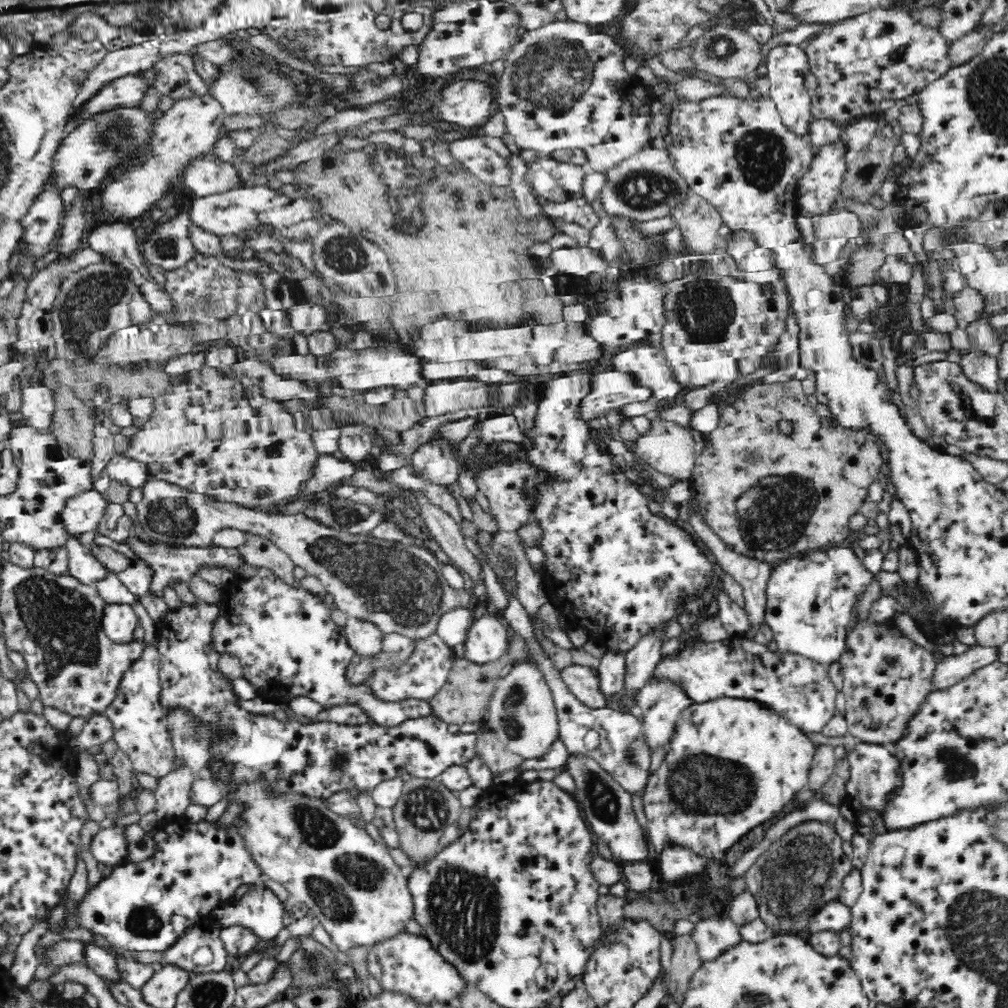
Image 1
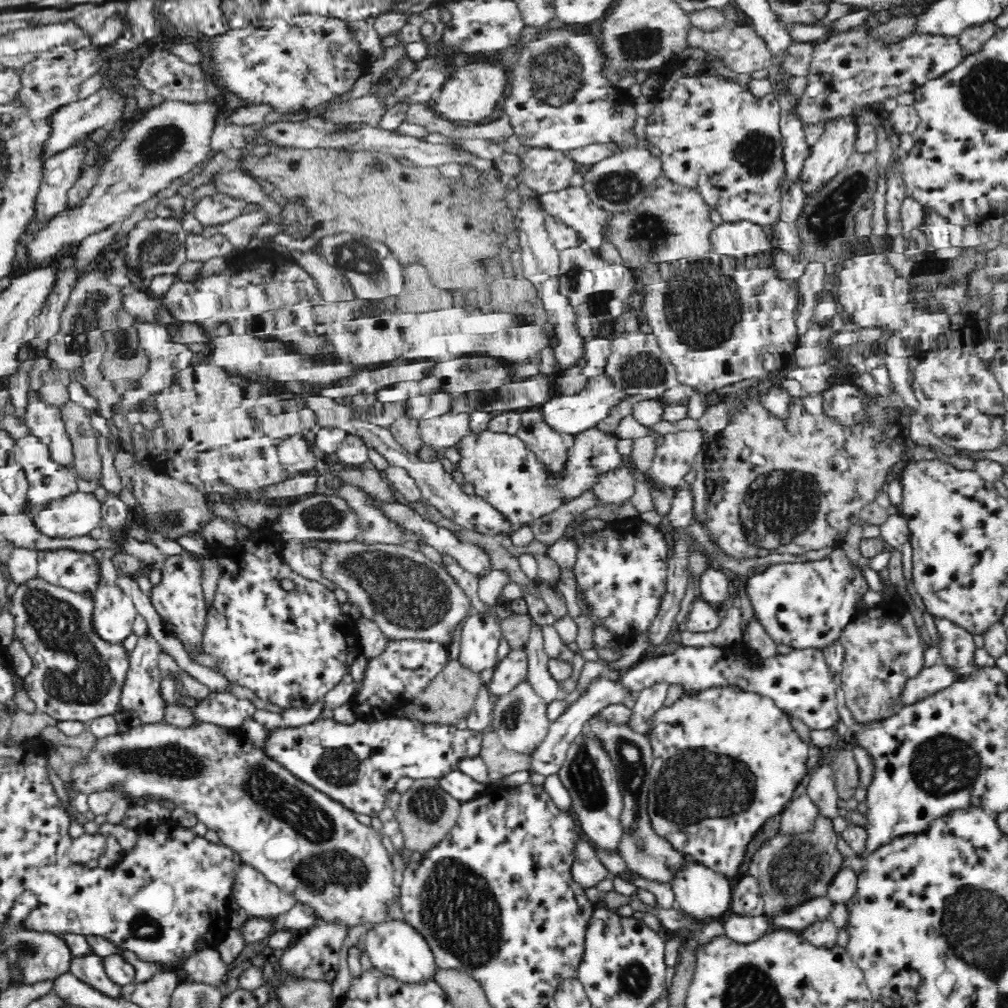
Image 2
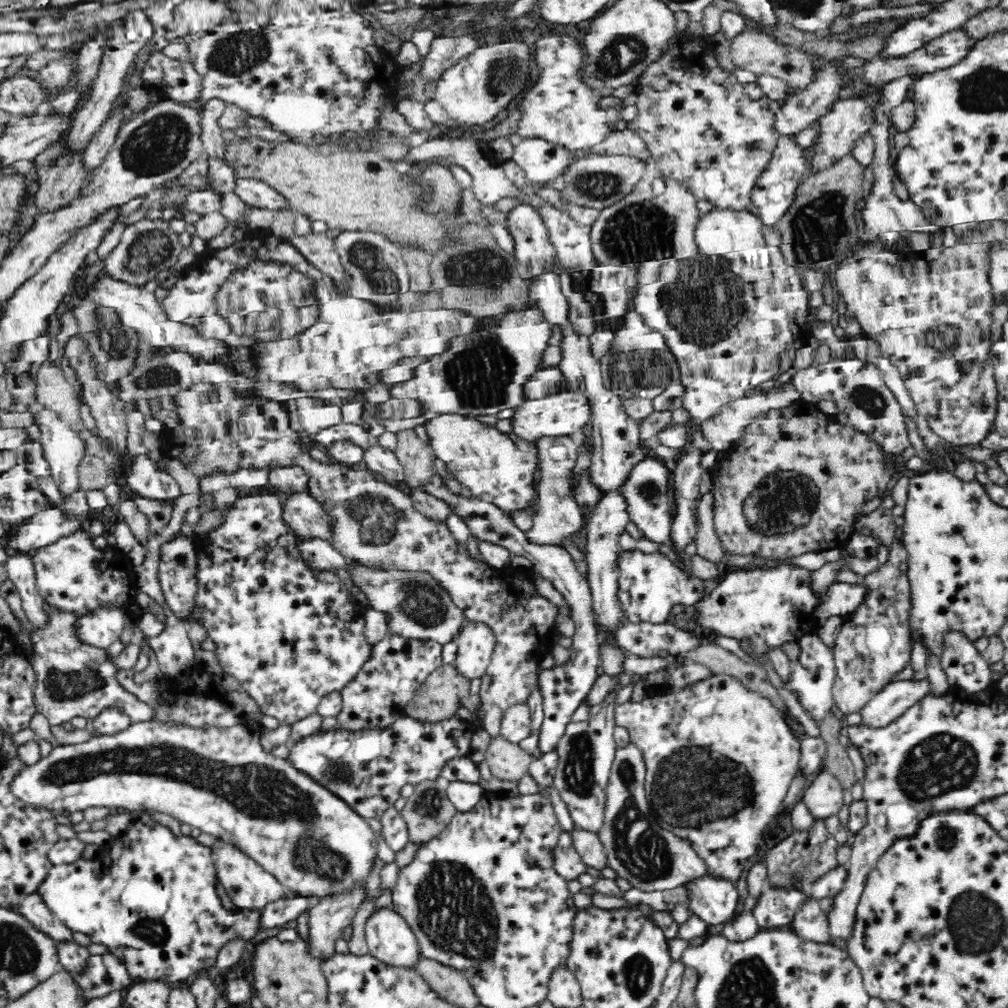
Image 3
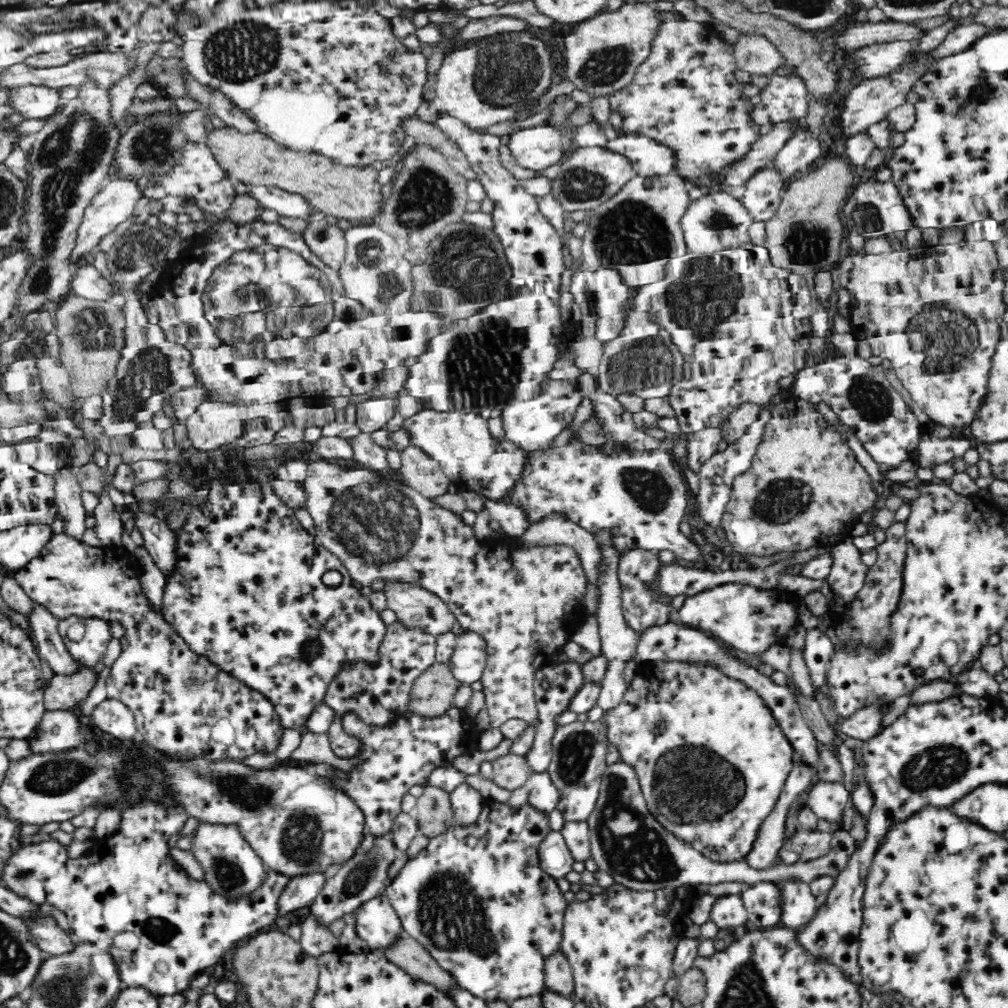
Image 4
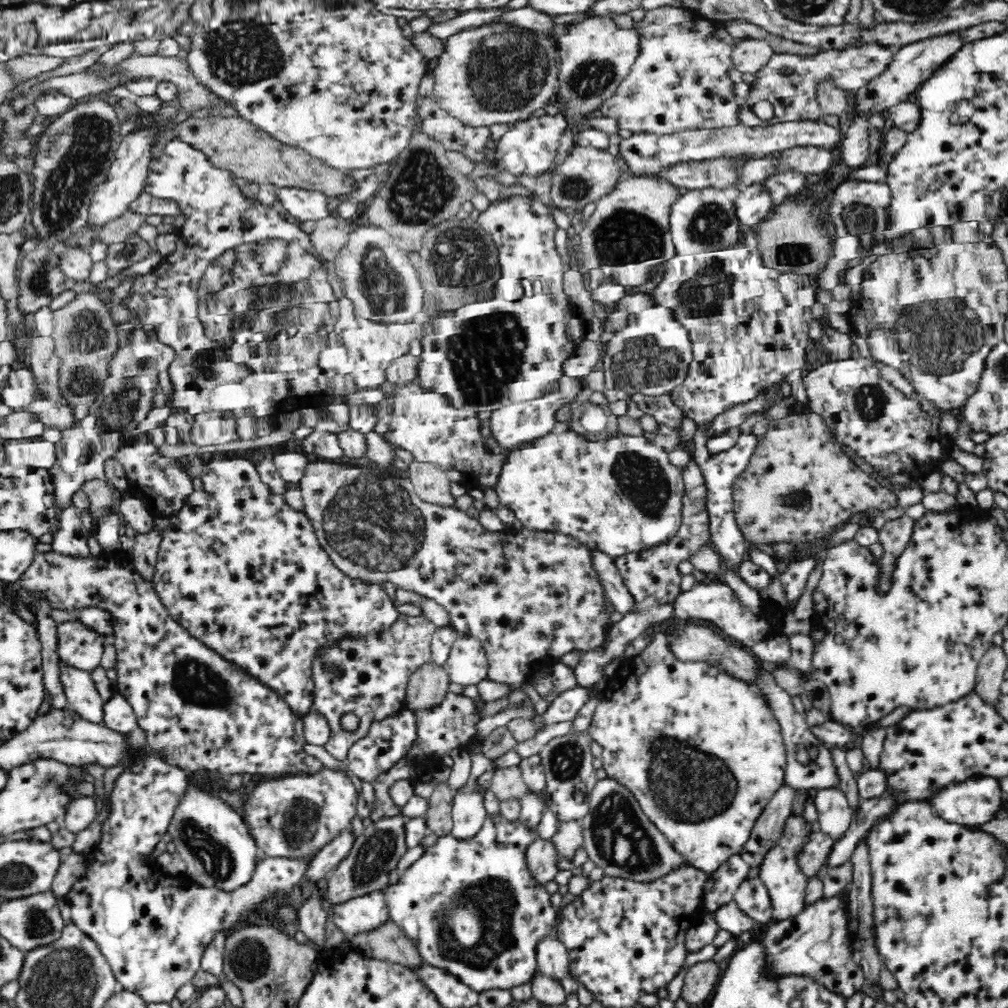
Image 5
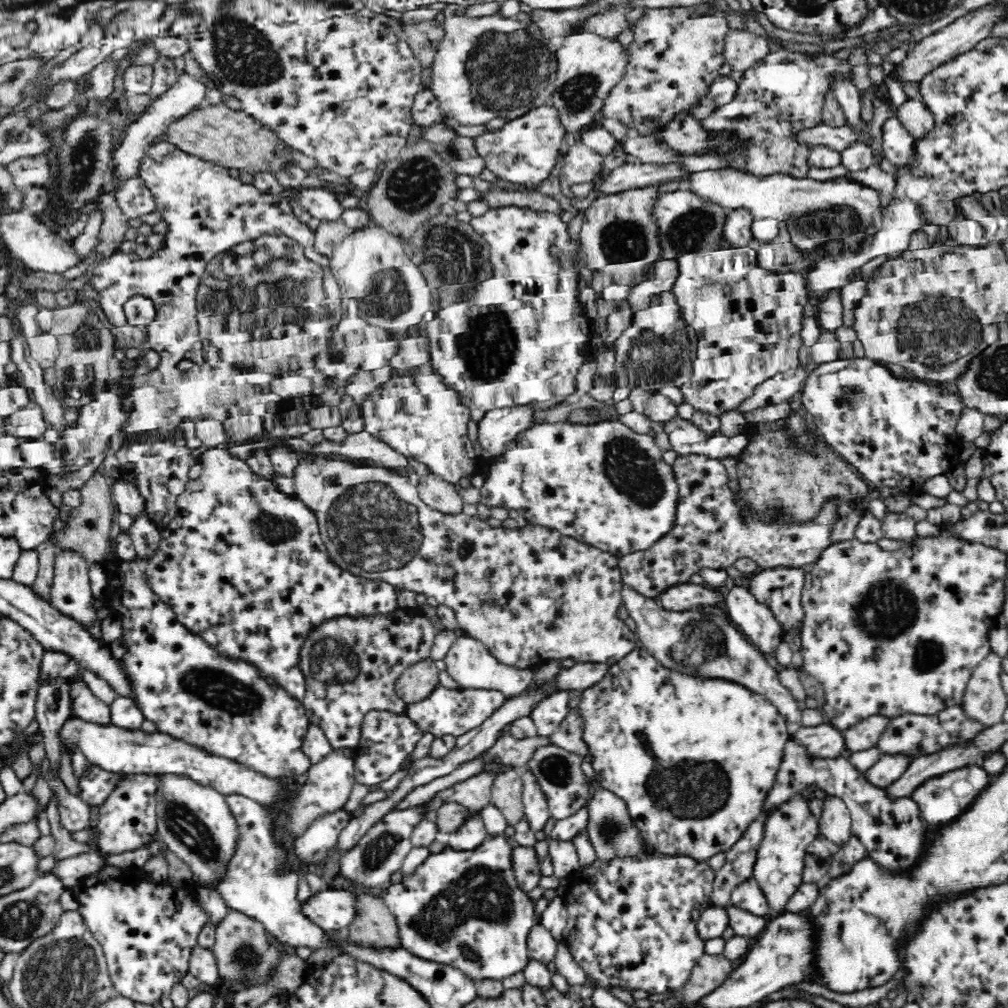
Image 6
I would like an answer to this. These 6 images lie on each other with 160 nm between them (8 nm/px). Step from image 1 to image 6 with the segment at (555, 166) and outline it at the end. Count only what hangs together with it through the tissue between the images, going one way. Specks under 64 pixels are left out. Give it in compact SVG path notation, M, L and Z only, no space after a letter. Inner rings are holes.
M548 104L530 110L526 116L507 121L498 130L486 129L484 134L474 138L474 146L486 168L494 172L496 178L518 184L525 190L536 190L550 176L564 136L566 131L558 111Z

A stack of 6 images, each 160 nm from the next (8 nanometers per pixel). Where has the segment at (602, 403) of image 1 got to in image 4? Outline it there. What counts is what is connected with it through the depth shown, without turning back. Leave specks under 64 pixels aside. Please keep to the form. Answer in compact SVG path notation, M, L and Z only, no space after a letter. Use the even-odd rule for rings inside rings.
M574 392L570 398L540 394L531 400L516 402L506 407L501 414L505 438L527 451L547 448L558 434L562 434L570 426L578 406L582 404L582 396L580 392Z

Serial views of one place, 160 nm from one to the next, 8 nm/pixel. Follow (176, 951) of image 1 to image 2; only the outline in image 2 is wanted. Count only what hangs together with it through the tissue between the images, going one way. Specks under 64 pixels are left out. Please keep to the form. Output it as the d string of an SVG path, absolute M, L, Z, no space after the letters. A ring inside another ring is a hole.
M216 945L200 948L190 954L190 958L180 959L179 966L188 974L189 979L206 983L219 983L226 975L228 965L224 962L222 954L218 952Z

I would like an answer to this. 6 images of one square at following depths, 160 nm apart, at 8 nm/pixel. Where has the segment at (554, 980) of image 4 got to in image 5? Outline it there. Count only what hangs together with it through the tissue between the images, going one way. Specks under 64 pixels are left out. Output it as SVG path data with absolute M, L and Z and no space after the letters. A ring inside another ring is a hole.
M555 936L538 944L537 962L539 973L552 980L564 980L566 975L570 975L568 950Z

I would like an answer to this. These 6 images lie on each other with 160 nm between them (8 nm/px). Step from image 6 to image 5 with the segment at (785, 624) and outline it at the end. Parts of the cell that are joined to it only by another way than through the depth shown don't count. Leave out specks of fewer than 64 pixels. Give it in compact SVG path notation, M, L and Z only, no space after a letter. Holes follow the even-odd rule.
M806 555L791 559L783 571L779 571L778 578L782 582L787 602L795 602L805 589L810 574L818 568L818 559L814 555Z

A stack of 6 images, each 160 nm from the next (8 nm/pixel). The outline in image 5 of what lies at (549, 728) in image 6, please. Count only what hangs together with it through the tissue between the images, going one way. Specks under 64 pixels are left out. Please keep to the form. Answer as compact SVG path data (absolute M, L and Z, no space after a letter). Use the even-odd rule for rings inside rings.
M576 685L570 690L558 693L556 698L550 702L548 712L542 717L546 719L548 725L568 720L573 721L580 708L588 702L588 698L590 698L588 688Z

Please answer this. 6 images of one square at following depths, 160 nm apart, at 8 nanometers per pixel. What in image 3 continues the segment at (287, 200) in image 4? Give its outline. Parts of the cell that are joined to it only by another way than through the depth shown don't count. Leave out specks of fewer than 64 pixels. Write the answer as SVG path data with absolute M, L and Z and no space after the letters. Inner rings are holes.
M236 177L234 184L236 184L234 186L236 196L247 204L248 209L251 207L268 208L275 211L282 207L288 207L287 200L266 182L255 178Z

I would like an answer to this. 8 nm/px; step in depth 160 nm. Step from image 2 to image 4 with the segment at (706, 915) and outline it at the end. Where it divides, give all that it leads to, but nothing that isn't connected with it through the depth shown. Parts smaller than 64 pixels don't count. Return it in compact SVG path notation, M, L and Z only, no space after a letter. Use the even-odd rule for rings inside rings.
M718 895L714 898L709 912L709 920L714 922L719 928L731 930L738 926L745 926L747 910L741 895Z

